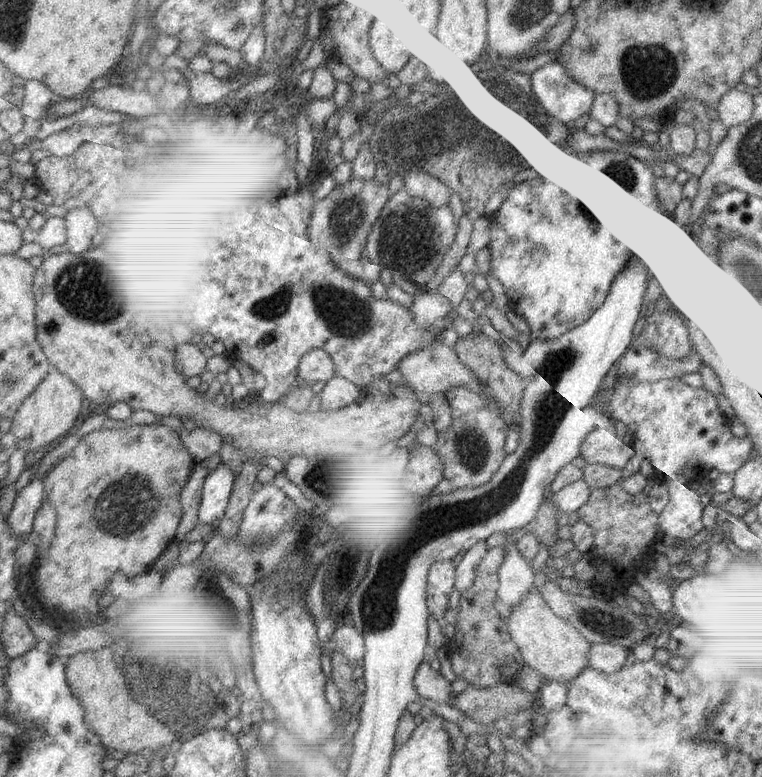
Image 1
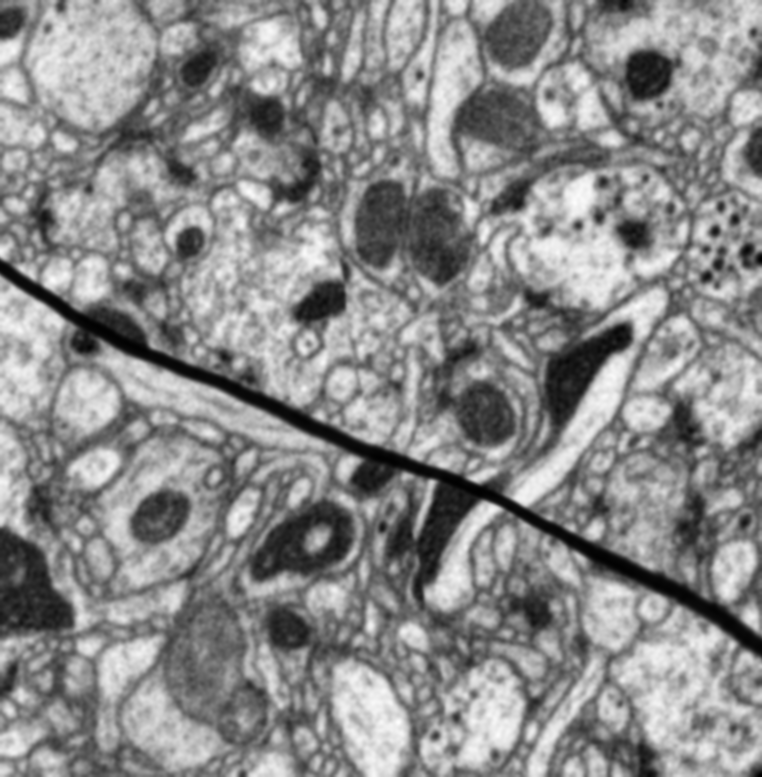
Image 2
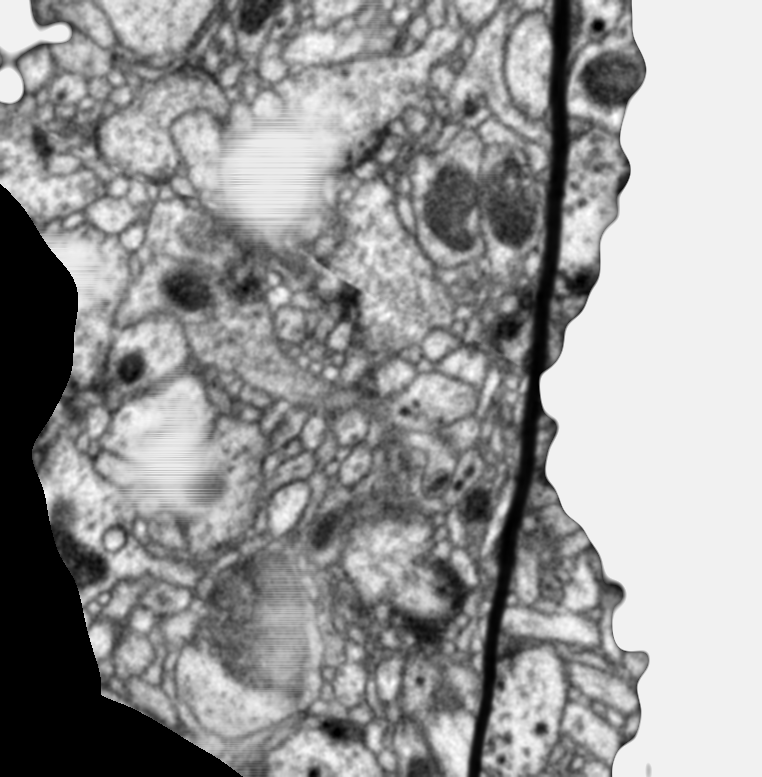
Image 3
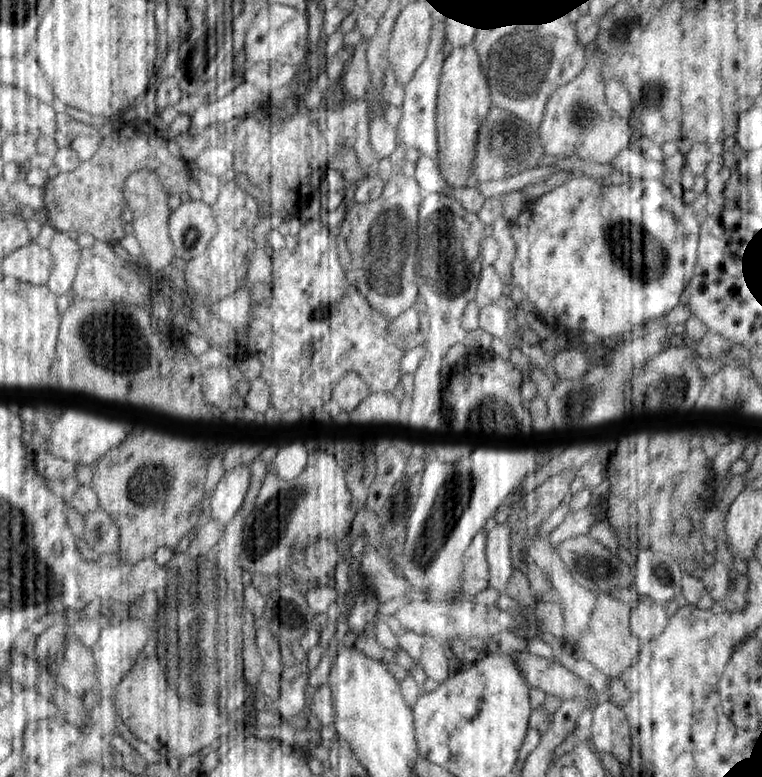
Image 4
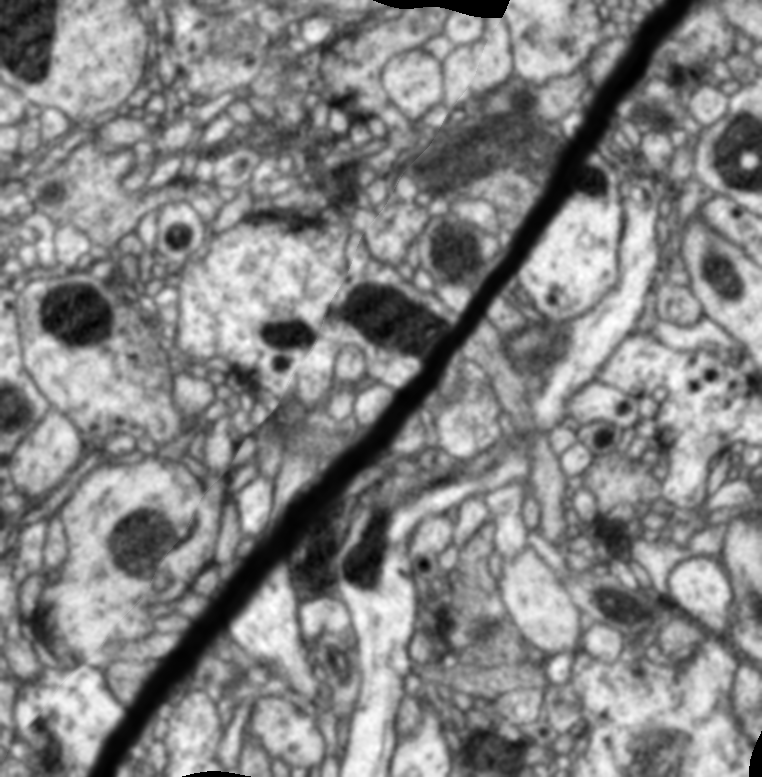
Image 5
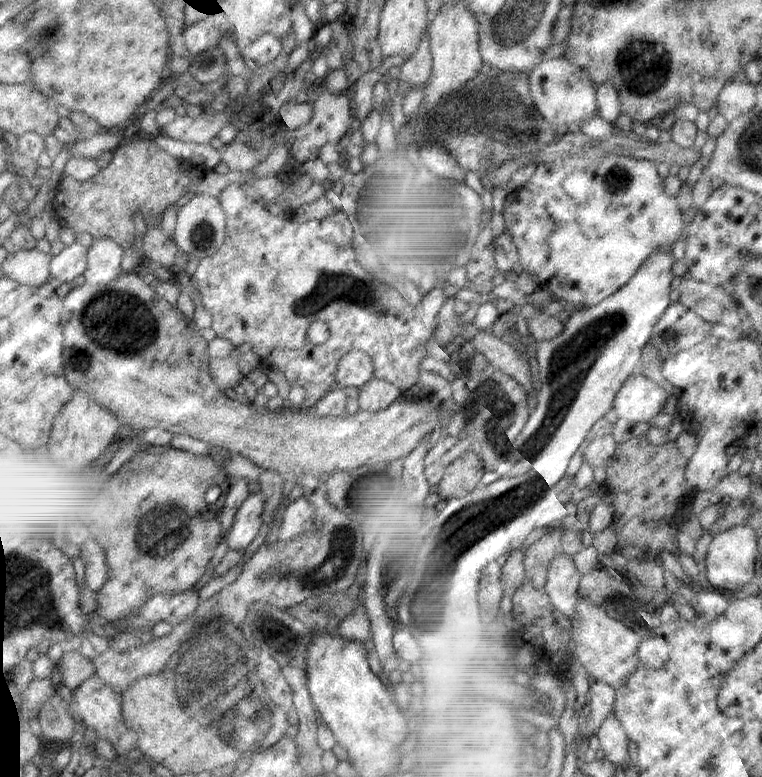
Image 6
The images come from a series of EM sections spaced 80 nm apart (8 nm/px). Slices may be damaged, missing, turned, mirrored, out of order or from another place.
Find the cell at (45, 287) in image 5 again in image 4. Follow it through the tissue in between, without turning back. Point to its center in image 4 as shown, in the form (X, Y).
(154, 393)

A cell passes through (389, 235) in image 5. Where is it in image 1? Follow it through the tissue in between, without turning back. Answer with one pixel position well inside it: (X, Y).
(340, 224)

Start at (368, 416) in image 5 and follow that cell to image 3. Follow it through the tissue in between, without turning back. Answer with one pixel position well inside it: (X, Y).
(467, 364)

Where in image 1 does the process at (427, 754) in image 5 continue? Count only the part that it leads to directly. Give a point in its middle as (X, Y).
(418, 776)

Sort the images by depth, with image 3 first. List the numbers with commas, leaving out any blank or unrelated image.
3, 4, 2, 6, 1, 5

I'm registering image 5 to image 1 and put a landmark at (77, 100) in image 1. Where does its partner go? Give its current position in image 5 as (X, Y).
(95, 130)

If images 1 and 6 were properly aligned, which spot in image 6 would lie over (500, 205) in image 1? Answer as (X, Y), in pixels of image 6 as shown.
(521, 189)

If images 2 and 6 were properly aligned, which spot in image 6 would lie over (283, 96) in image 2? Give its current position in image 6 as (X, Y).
(275, 65)

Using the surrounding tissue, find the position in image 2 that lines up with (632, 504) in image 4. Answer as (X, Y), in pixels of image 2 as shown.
(620, 539)

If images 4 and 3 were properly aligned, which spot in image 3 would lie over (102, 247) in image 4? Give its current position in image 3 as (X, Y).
(178, 201)

